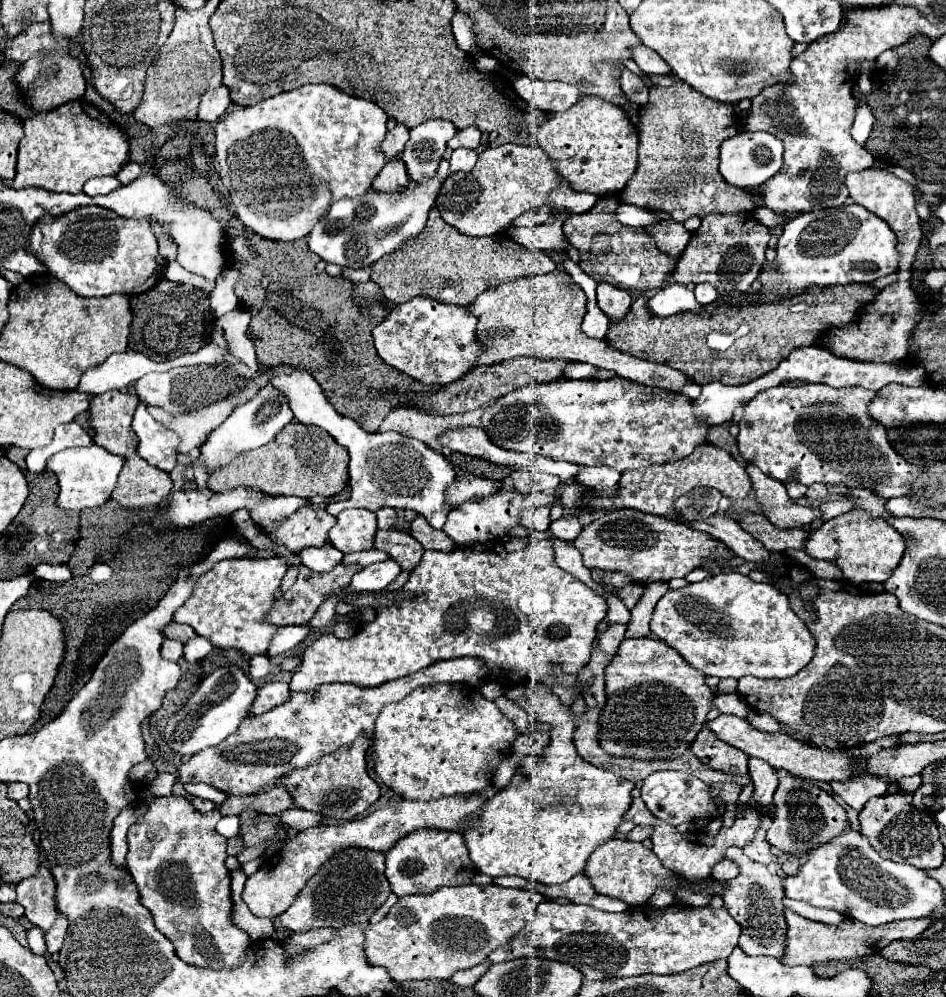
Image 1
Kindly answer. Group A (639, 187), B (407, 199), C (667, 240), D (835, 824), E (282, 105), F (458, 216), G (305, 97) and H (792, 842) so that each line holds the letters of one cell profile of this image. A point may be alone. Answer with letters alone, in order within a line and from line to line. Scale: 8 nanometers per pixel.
A
B
C
D H
E G
F

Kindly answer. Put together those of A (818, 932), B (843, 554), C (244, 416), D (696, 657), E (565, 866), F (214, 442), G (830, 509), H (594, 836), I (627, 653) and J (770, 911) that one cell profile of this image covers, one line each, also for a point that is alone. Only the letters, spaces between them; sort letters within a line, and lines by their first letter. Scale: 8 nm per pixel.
A
B
C F
D
E H
G
I
J

